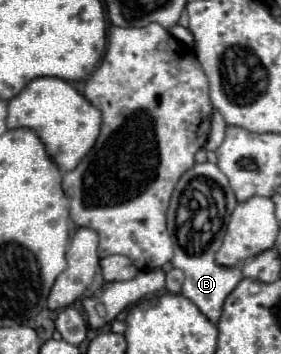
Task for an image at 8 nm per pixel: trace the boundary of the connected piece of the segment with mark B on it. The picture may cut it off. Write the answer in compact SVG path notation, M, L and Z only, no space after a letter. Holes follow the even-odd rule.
M207 161L207 163L193 165L193 169L189 169L179 179L179 183L177 183L175 191L173 191L173 197L171 197L169 211L167 211L167 229L171 233L173 249L175 249L175 255L173 255L171 263L173 263L173 267L177 267L177 269L181 269L185 273L181 295L191 299L201 309L201 313L215 325L217 325L217 317L221 317L221 305L225 303L225 297L243 279L239 267L219 267L215 263L215 253L219 251L221 241L223 241L223 229L225 229L225 225L227 225L227 221L229 221L235 207L237 207L237 199L235 199L231 187L229 187L227 177L219 171L217 165ZM187 187L191 187L195 191L201 191L207 197L207 201L209 201L207 219L205 221L195 221L193 219L193 221L187 221L185 225L177 225L175 213L179 209L179 201L181 201Z

